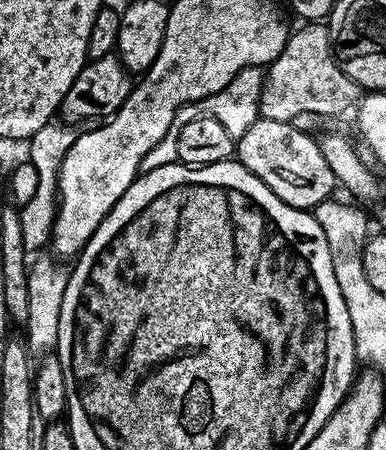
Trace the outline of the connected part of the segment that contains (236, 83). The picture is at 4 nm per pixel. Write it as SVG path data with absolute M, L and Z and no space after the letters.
M244 67L244 69L236 75L223 89L219 89L219 93L215 93L206 99L188 103L181 106L176 111L175 117L172 118L171 125L168 126L167 133L155 147L148 151L147 155L140 161L140 174L150 172L151 169L161 168L165 164L171 164L178 160L178 137L179 132L188 122L210 115L211 118L217 119L219 125L223 125L223 129L227 129L227 133L231 133L234 141L239 137L243 137L243 133L247 133L247 129L251 129L251 125L259 118L258 103L260 101L261 86L264 85L266 72L260 67Z

